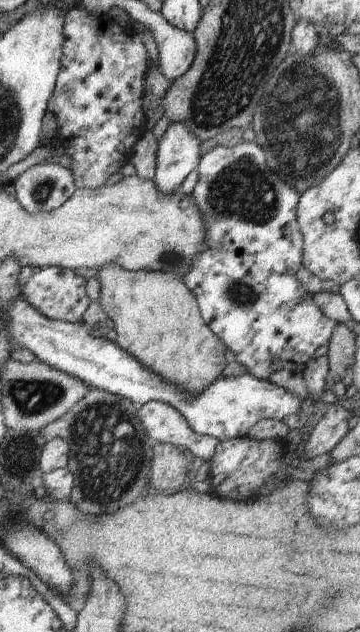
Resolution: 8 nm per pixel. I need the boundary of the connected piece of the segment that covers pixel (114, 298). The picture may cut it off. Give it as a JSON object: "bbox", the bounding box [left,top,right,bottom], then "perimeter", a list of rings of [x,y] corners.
{"bbox":[97,264,227,394],"perimeter":[[[115,264],[97,270],[101,285],[98,301],[117,333],[115,344],[155,372],[163,382],[173,382],[191,394],[201,394],[221,377],[227,348],[202,320],[195,296],[171,273],[129,271]]]}

